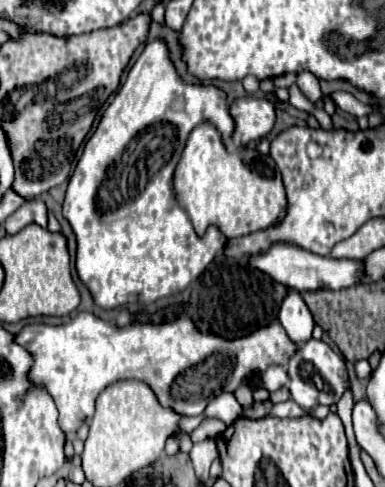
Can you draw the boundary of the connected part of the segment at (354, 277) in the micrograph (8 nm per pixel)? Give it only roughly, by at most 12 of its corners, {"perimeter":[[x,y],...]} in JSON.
{"perimeter":[[288,243],[252,265],[296,291],[344,289],[362,261],[328,259]]}

